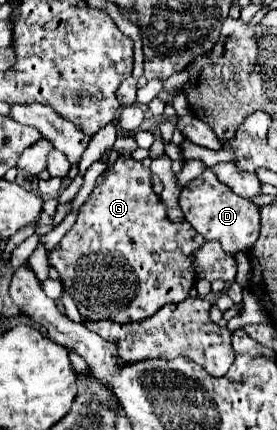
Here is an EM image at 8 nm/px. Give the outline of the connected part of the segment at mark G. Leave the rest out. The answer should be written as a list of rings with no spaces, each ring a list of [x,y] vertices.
[[[118,156],[118,160],[106,168],[102,184],[94,186],[86,204],[80,208],[72,230],[62,238],[60,244],[50,250],[48,262],[60,274],[64,292],[72,296],[82,318],[86,320],[142,320],[152,316],[168,302],[188,298],[194,286],[194,272],[190,272],[190,256],[204,244],[204,238],[194,232],[188,222],[174,224],[166,218],[160,196],[154,194],[150,184],[150,170],[142,162],[130,156]]]

